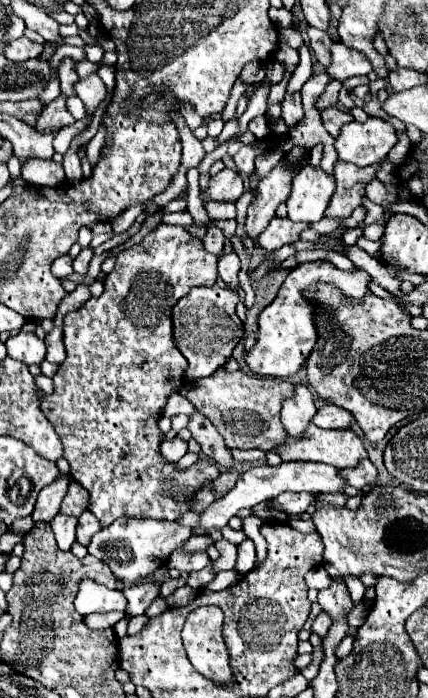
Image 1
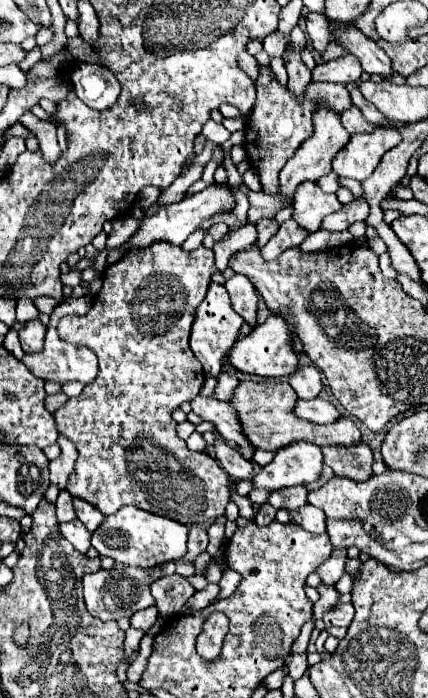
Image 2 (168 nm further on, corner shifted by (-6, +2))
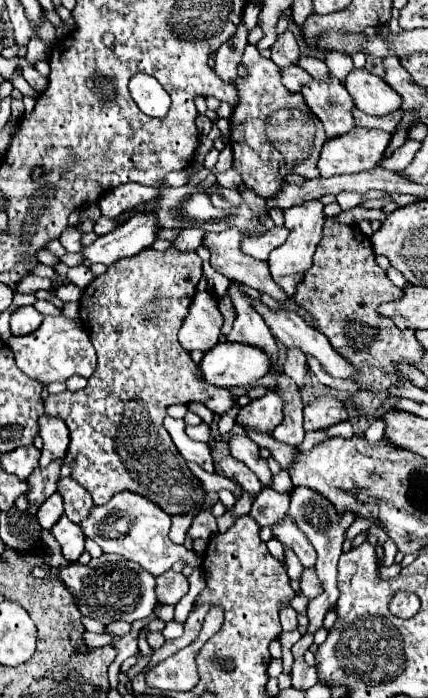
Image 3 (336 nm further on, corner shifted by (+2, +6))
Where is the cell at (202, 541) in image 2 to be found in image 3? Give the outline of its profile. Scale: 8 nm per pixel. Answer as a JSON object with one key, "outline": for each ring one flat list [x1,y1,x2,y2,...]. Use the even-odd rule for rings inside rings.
{"outline":[[210,509,198,511,196,517,194,517,194,521,192,521,192,527,190,527,188,535,190,535,192,539,198,539,198,537,210,539,210,537,214,537,216,533,218,533,218,527,216,527,216,517,212,515,212,511,210,511]]}

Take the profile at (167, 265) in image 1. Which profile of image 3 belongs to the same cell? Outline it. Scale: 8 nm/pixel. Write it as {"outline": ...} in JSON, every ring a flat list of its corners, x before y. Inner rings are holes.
{"outline":[[170,247,168,251,160,253,154,249,144,249,144,253,138,253,136,257,110,265,108,273,94,279,80,297,80,319,82,323,86,321,90,341,98,353,98,365,84,389,74,393,66,389,60,395,48,395,44,407,48,415,60,417,68,425,70,447,64,461,72,467,72,477,92,495,96,505,104,505,114,493,128,489,148,497,168,515,182,515,192,511,198,499,204,497,204,489,190,473,184,457,178,453,170,435,162,427,166,407,174,403,200,401,216,413,226,413,234,405,228,389,216,389,196,377,196,363,178,343,178,331,188,313,192,297,196,295,200,277,202,259,194,251,178,253]]}

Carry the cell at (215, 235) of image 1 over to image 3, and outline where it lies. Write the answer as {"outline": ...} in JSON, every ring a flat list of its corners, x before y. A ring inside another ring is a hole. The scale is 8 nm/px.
{"outline":[[188,227,188,229,182,229,178,233,178,237,172,241,172,247,178,249,178,251,196,251,202,243,202,235,204,231,202,229,196,229,196,227]]}

